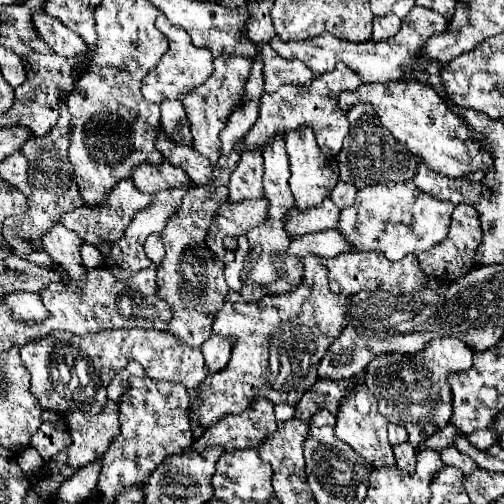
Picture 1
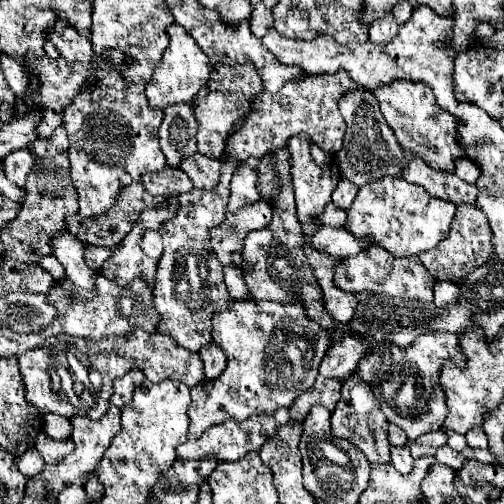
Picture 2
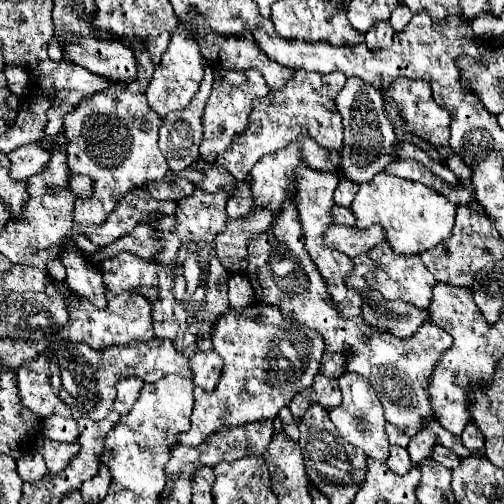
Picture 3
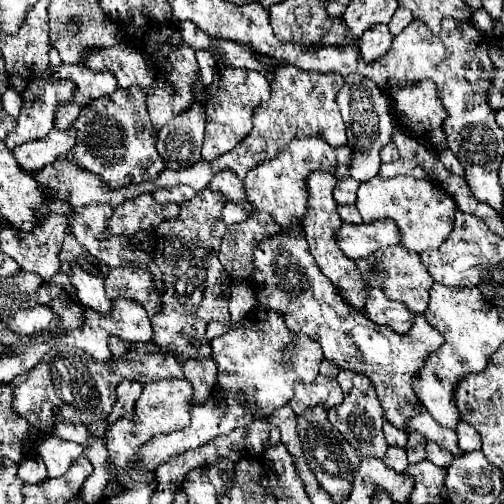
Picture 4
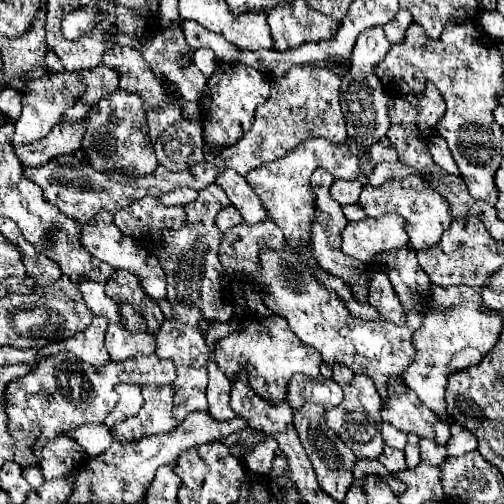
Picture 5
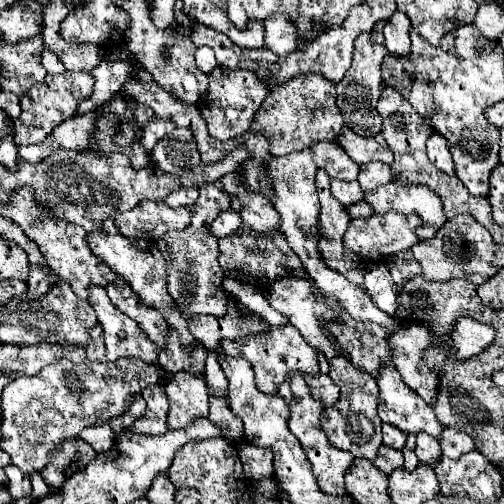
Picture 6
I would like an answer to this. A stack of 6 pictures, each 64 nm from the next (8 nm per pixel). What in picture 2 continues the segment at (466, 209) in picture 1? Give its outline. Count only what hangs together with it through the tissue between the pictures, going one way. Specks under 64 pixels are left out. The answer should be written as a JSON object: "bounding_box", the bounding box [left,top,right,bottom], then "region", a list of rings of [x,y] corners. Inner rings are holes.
{"bounding_box":[420,204,492,284],"region":[[[460,204],[448,238],[442,240],[436,248],[422,252],[420,260],[436,280],[448,280],[454,284],[462,284],[472,274],[472,270],[492,260],[492,232],[480,208],[476,208],[476,204]]]}

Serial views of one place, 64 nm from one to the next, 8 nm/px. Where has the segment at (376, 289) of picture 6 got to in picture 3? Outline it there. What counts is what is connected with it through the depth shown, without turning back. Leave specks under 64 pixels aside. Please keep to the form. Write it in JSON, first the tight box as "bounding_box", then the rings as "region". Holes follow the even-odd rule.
{"bounding_box":[362,292,428,338],"region":[[[362,292],[364,306],[362,306],[362,320],[380,330],[380,332],[390,332],[398,338],[408,338],[416,332],[416,328],[426,322],[428,310],[418,310],[412,304],[400,302],[400,300],[384,300],[380,292]]]}

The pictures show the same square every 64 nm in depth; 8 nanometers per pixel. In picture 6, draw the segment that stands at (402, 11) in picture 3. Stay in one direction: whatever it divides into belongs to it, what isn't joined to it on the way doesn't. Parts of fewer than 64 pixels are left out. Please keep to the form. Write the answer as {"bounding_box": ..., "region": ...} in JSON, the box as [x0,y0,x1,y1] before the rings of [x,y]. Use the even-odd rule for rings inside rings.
{"bounding_box":[382,12,410,56],"region":[[[396,12],[396,16],[392,16],[392,20],[388,20],[388,24],[384,26],[382,34],[386,38],[386,48],[390,54],[408,56],[408,52],[410,52],[410,20],[406,14]]]}

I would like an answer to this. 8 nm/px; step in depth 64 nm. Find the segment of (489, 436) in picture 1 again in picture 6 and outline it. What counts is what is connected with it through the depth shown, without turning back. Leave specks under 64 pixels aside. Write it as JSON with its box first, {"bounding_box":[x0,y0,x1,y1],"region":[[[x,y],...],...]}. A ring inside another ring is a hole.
{"bounding_box":[438,428,474,460],"region":[[[444,428],[444,432],[438,436],[438,442],[440,442],[440,448],[442,448],[442,456],[452,458],[452,460],[456,460],[462,454],[474,450],[472,438],[466,432],[456,430],[456,428]]]}

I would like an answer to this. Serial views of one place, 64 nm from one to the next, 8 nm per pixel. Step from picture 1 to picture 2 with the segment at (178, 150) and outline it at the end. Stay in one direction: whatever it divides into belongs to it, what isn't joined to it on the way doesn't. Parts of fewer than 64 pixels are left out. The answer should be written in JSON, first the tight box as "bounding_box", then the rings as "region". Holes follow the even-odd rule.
{"bounding_box":[180,152,222,190],"region":[[[196,152],[194,156],[188,156],[180,164],[180,168],[188,174],[194,188],[212,190],[212,188],[216,188],[216,184],[220,180],[220,164],[222,164],[220,160],[212,160],[212,158],[206,158]]]}

